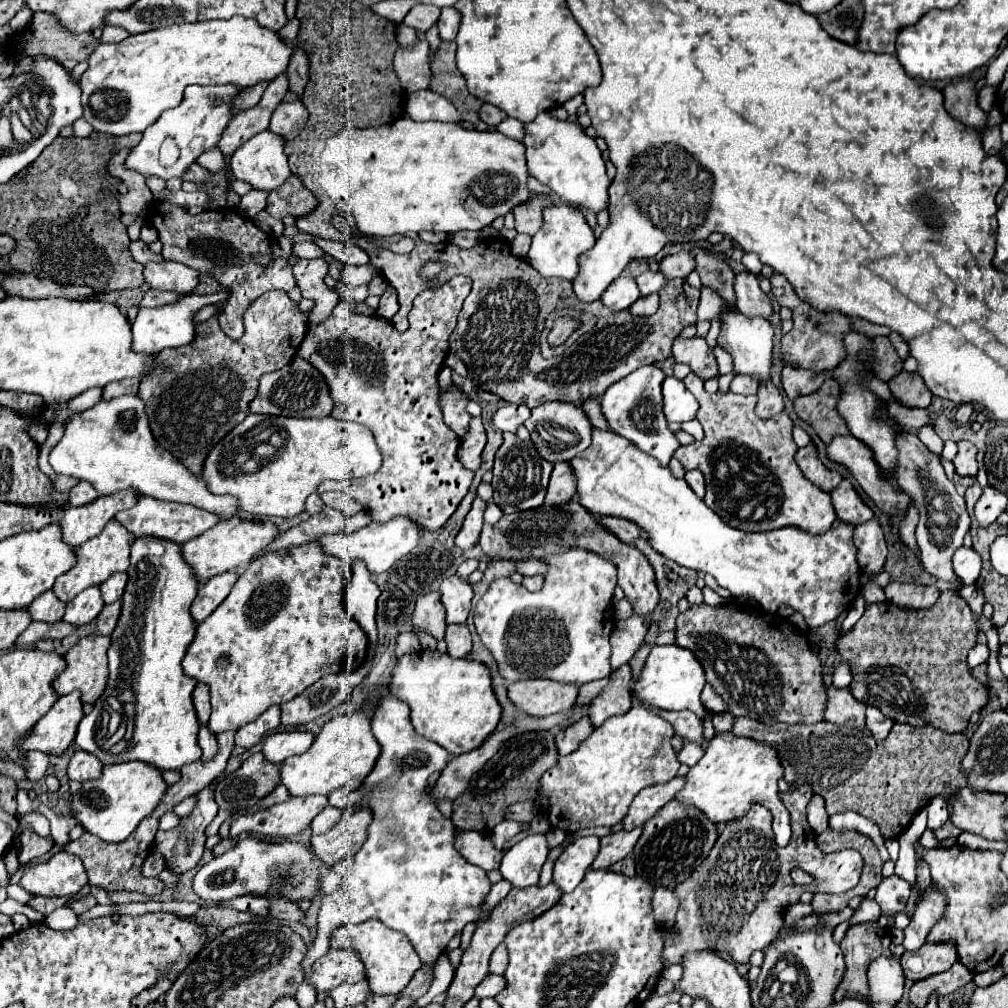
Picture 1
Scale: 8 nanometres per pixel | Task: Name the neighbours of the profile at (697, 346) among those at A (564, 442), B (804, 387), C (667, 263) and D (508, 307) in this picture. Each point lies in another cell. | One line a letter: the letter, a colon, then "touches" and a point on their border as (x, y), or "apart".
A: apart
B: apart
C: apart
D: touches (670, 344)

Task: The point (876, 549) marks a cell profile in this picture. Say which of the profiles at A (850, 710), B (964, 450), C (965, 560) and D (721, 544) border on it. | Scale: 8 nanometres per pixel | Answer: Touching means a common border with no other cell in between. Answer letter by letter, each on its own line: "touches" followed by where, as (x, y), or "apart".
A: apart
B: apart
C: apart
D: touches (857, 549)

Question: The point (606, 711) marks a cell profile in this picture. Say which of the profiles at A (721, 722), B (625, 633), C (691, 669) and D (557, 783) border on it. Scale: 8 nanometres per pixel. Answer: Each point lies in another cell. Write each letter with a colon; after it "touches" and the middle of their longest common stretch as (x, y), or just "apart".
A: apart
B: touches (619, 667)
C: touches (631, 691)
D: touches (616, 715)

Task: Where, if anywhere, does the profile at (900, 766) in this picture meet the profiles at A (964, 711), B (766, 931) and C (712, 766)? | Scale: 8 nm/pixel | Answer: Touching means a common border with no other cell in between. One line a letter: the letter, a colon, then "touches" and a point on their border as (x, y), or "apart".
A: touches (929, 725)
B: touches (805, 784)
C: touches (766, 743)

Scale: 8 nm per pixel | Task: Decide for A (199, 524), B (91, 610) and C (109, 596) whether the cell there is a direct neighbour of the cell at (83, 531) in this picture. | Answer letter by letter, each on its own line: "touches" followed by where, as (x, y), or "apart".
A: touches (127, 508)
B: apart
C: apart

